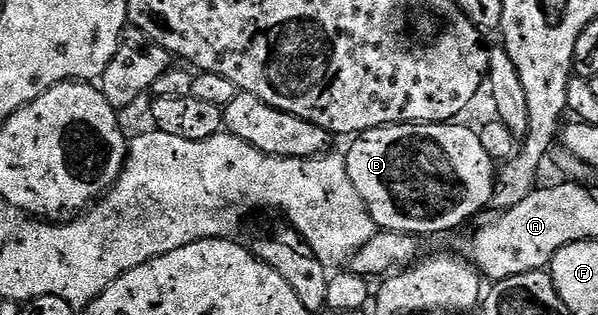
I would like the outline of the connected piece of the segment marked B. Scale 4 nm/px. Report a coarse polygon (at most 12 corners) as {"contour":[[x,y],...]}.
{"contour":[[461,123],[383,125],[346,149],[377,230],[448,233],[498,165]]}

